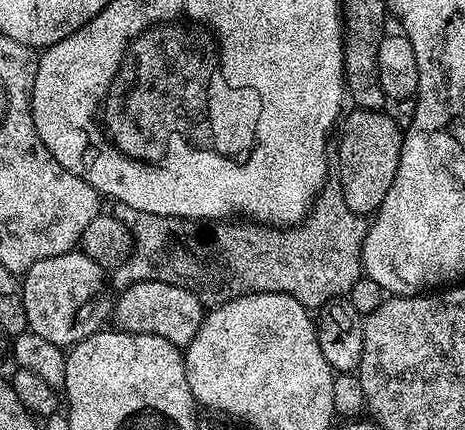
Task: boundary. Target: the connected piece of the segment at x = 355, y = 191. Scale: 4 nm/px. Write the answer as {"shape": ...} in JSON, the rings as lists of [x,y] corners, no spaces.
{"shape":[[[351,109],[342,116],[337,143],[338,139],[339,172],[337,172],[337,178],[341,185],[341,193],[345,197],[345,205],[349,205],[349,209],[353,209],[353,213],[358,215],[374,216],[379,210],[381,201],[385,201],[390,187],[393,186],[393,177],[397,177],[397,165],[401,161],[403,131],[386,110]]]}

